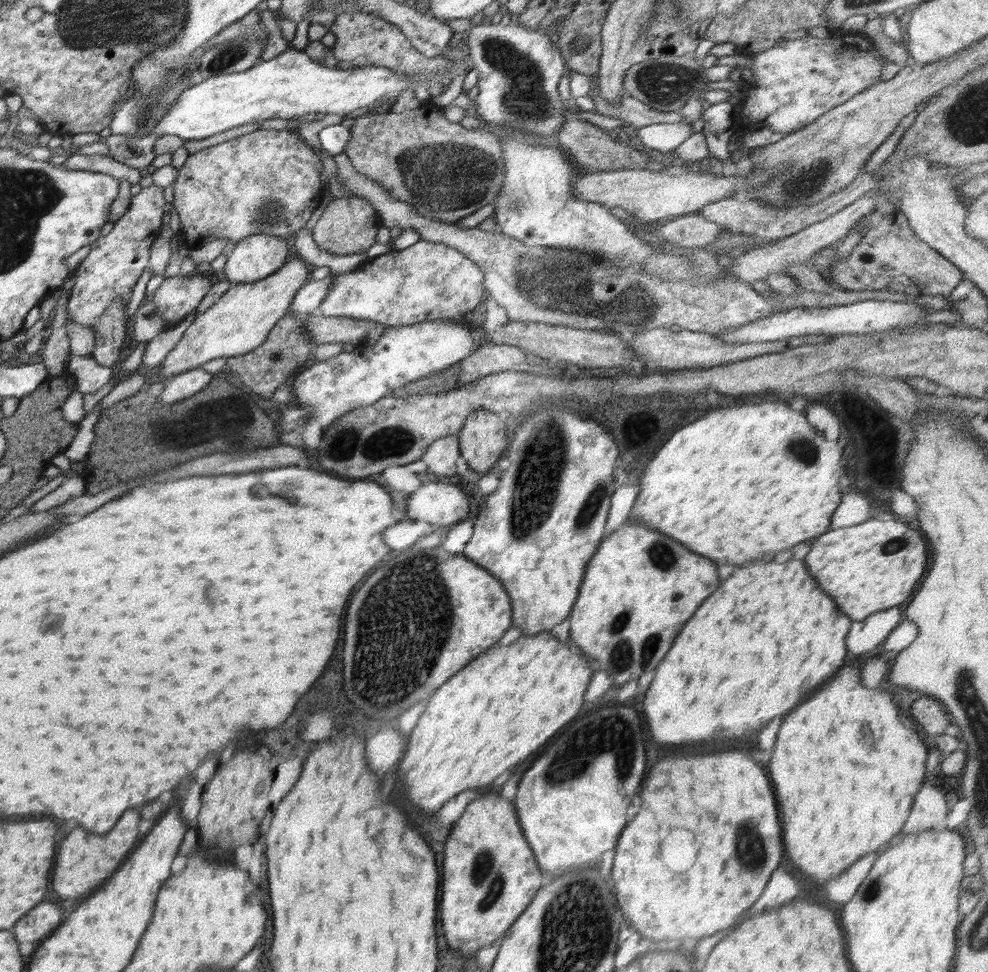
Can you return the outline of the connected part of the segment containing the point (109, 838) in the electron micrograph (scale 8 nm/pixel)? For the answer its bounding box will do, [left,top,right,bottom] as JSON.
[52,810,140,898]

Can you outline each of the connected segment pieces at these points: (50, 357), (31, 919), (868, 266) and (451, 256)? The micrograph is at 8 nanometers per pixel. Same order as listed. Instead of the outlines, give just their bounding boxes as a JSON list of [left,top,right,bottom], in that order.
[[40,325,70,378],[12,902,60,944],[831,214,965,296],[316,239,485,326]]

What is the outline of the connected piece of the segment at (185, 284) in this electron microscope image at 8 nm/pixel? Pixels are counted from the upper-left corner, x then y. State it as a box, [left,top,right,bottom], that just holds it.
[153,272,212,330]

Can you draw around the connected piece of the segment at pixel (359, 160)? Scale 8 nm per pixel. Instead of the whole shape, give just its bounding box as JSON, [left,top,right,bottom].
[343,102,505,224]

